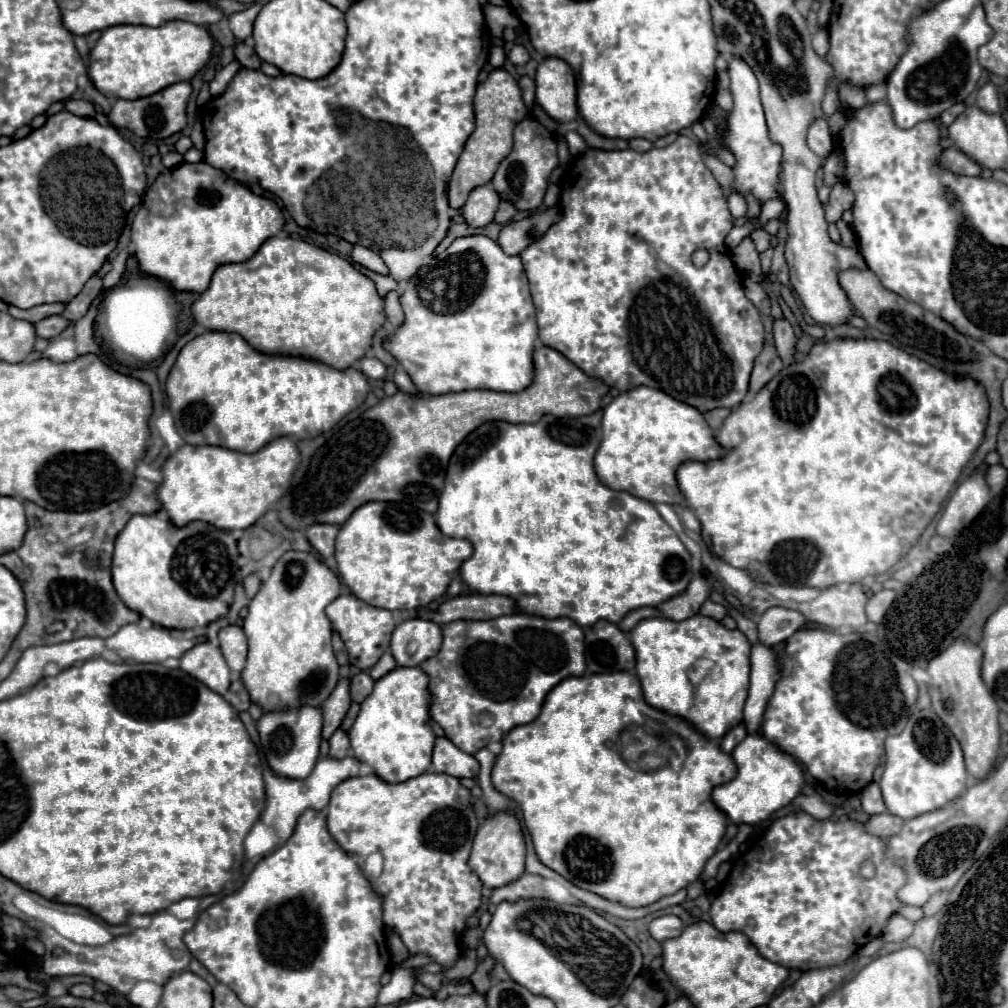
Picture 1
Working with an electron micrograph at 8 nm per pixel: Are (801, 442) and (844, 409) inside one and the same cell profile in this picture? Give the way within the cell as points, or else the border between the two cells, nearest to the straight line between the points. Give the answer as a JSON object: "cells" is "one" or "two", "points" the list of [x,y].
{"cells":"one","points":[[823,445],[843,433]]}

